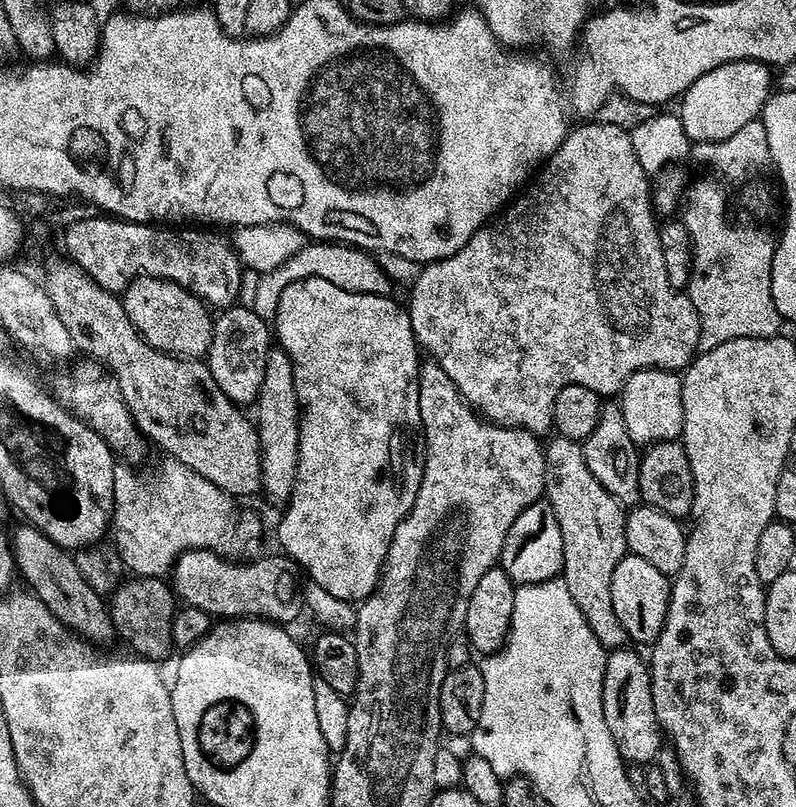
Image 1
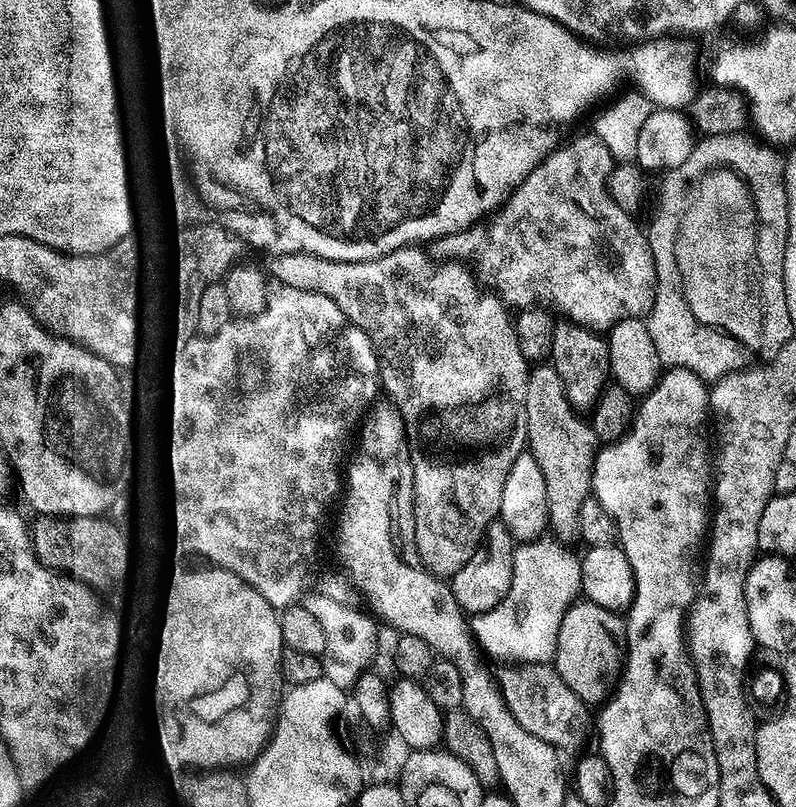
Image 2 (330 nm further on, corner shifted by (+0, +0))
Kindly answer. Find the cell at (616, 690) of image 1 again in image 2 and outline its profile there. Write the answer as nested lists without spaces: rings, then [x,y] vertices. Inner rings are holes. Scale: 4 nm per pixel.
[[[587,598],[577,599],[568,607],[556,635],[554,667],[580,700],[589,706],[603,705],[613,695],[625,659],[626,624],[617,613]]]

